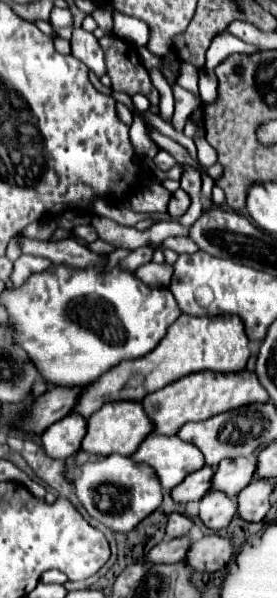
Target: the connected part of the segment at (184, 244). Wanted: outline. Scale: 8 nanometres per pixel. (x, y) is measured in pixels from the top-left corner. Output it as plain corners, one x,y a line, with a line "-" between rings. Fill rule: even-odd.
169,237
163,241
163,247
173,249
175,253
197,253
197,243
189,237

